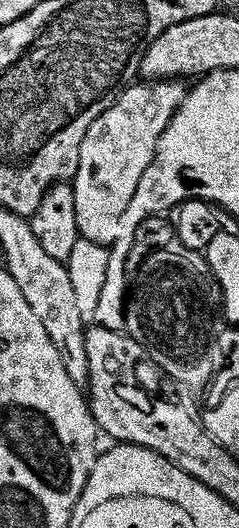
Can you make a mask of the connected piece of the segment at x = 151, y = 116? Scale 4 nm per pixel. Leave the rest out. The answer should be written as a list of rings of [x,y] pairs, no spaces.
[[[161,90],[137,91],[139,92],[122,91],[113,105],[103,110],[103,114],[95,118],[95,122],[91,122],[87,134],[83,134],[83,142],[79,146],[79,166],[71,181],[75,194],[75,222],[80,239],[111,246],[115,238],[119,238],[123,210],[127,210],[127,202],[131,202],[135,182],[139,182],[139,174],[143,174],[149,155],[153,153],[155,138],[173,107],[174,97],[165,92],[157,92]]]

